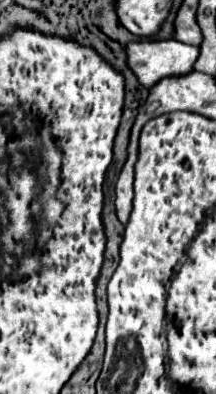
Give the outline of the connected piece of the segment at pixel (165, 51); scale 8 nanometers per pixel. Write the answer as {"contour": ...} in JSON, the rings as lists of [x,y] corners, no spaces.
{"contour":[[[167,39],[167,41],[139,41],[139,43],[131,43],[129,45],[127,63],[133,69],[133,73],[137,75],[139,83],[143,87],[151,89],[153,85],[157,85],[157,81],[161,81],[165,77],[181,77],[183,73],[191,73],[197,57],[199,57],[199,47],[185,45],[185,43],[177,41],[177,39]]]}

